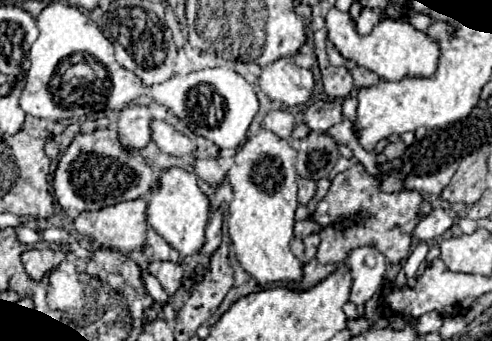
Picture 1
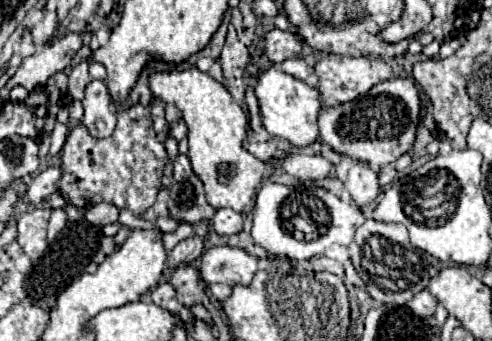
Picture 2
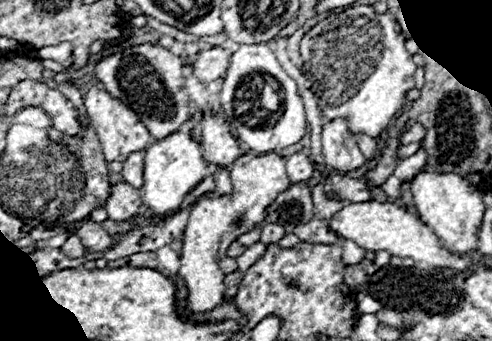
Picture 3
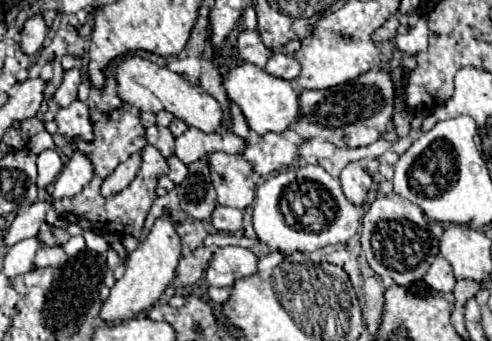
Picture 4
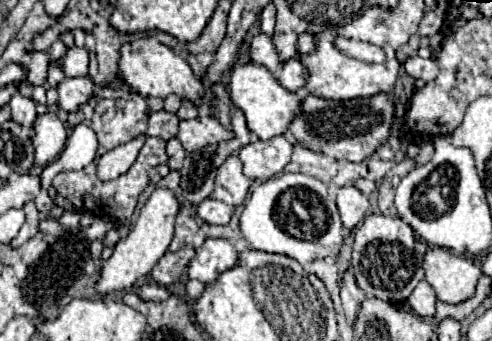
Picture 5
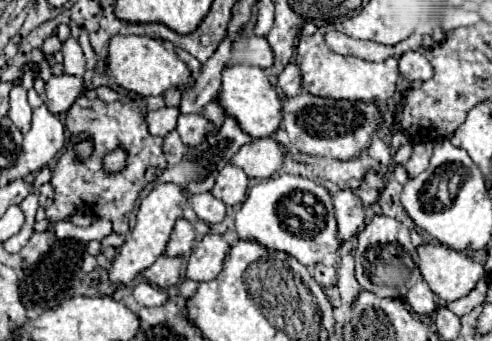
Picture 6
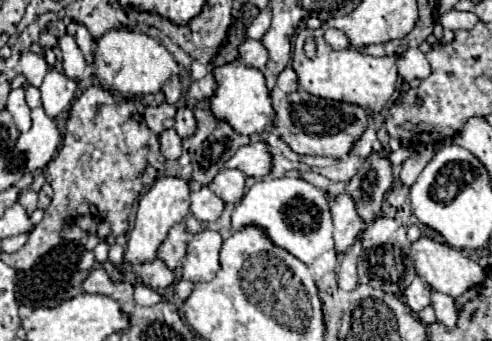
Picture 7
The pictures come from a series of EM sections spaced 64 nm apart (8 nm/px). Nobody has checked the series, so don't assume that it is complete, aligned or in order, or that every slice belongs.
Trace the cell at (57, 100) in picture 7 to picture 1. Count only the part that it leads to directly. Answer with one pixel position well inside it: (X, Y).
(366, 280)

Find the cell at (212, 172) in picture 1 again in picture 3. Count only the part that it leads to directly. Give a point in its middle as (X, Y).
(224, 186)

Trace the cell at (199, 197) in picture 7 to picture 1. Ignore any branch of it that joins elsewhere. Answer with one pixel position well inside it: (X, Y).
(281, 123)

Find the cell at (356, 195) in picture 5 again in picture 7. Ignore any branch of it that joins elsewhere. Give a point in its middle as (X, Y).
(347, 226)

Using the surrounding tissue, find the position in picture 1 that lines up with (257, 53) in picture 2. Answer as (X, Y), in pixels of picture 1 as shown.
(197, 278)

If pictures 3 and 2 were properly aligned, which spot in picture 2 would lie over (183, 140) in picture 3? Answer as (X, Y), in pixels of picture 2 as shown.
(302, 129)

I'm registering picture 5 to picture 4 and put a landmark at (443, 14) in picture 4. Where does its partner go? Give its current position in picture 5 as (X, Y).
(463, 43)

